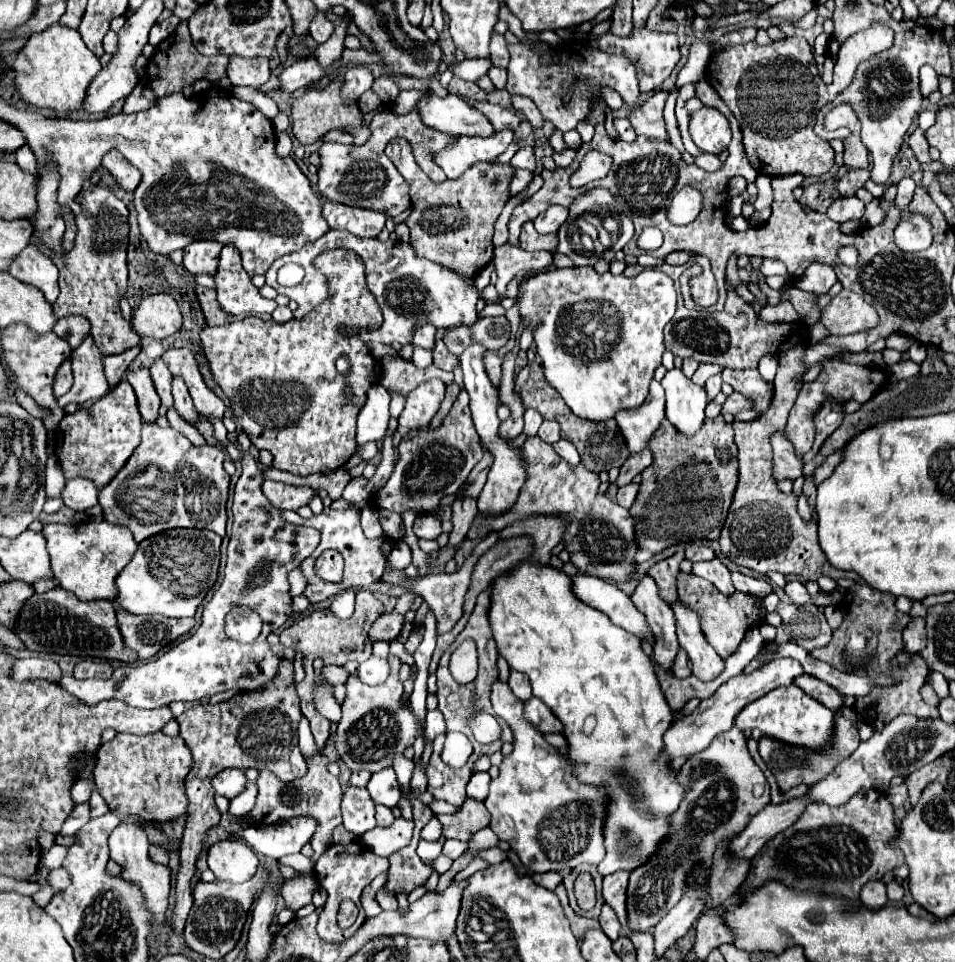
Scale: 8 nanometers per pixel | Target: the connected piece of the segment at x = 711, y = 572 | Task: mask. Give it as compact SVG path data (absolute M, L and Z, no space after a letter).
M718 557L712 559L712 561L706 561L706 563L694 563L692 565L692 575L708 579L724 595L732 595L734 593L730 571L728 571L728 567Z

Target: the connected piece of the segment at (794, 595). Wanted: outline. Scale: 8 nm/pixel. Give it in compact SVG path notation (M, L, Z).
M790 581L790 583L786 583L784 591L792 599L794 605L804 605L804 603L810 601L810 593L806 591L806 587L804 587L802 581Z

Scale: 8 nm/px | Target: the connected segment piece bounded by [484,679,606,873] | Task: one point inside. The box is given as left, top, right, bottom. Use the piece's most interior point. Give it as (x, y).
(553, 822)

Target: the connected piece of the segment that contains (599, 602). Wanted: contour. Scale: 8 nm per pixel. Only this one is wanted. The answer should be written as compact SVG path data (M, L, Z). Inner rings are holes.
M570 575L570 581L574 585L574 595L578 595L578 599L588 607L606 613L614 625L638 635L640 639L650 635L642 613L634 607L632 599L614 583L590 575Z

